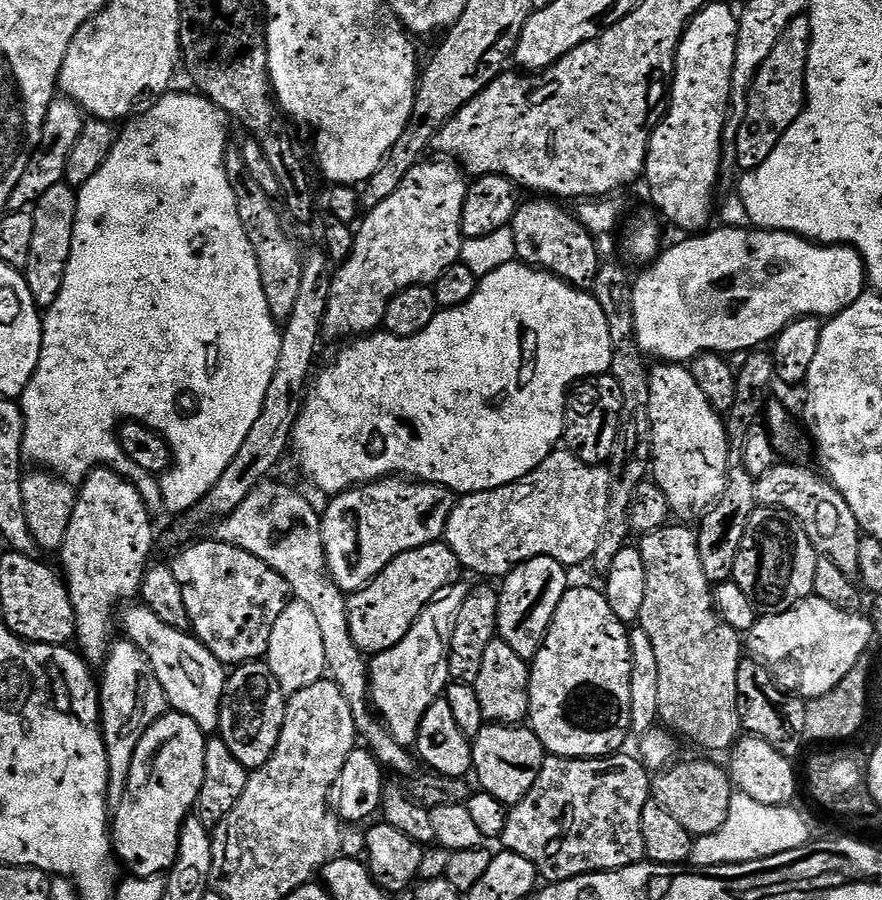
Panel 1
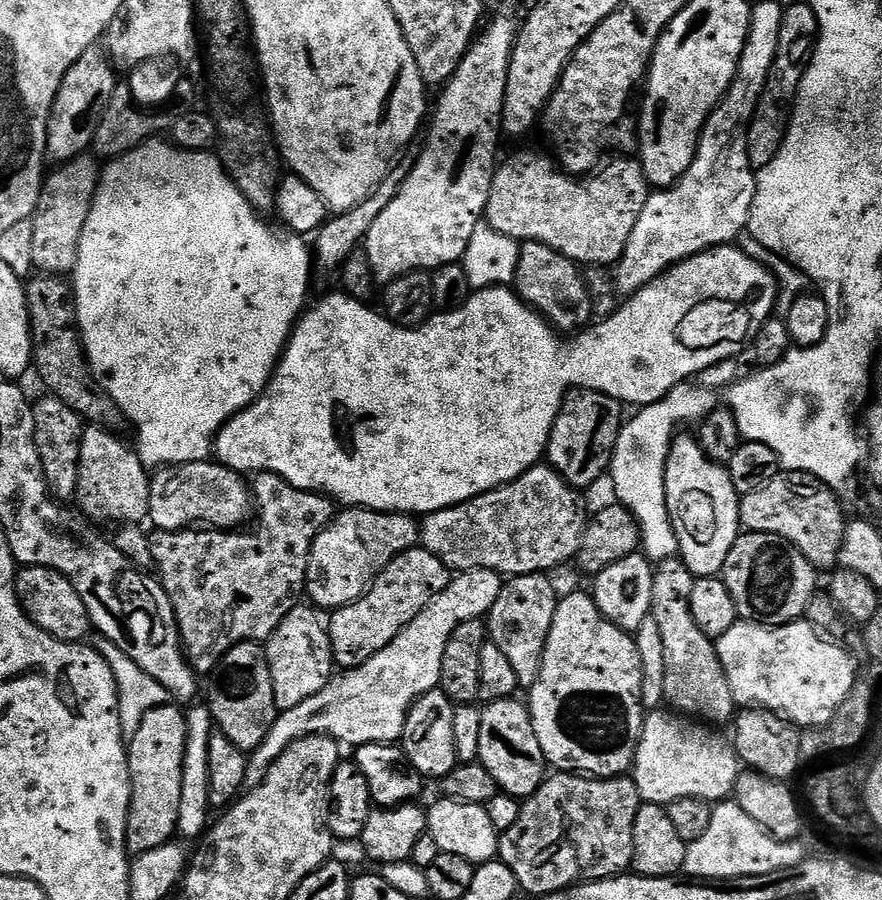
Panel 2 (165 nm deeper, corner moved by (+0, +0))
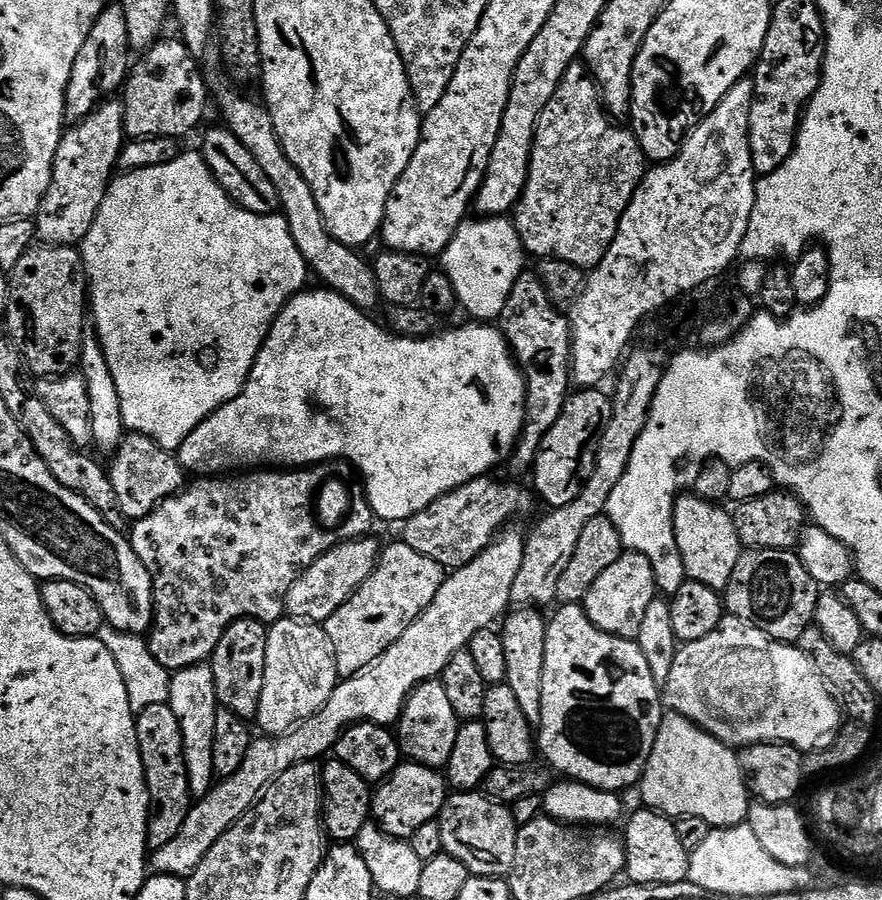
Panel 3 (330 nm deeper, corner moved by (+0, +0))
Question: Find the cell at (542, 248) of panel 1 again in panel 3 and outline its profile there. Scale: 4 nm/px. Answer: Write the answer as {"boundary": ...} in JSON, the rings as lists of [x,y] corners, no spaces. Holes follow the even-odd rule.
{"boundary":[[[525,270],[518,282],[514,282],[514,290],[510,290],[498,327],[524,376],[524,429],[512,450],[510,465],[516,472],[527,473],[536,460],[542,438],[546,438],[550,426],[558,422],[558,414],[562,414],[562,406],[570,395],[572,326],[569,317],[552,303],[539,275]]]}

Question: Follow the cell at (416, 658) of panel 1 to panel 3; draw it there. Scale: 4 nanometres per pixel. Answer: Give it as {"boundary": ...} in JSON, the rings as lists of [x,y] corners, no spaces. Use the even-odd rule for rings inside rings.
{"boundary":[[[501,531],[492,545],[482,549],[469,564],[455,569],[438,590],[434,602],[430,602],[428,609],[409,626],[406,634],[402,634],[402,638],[398,638],[398,642],[391,644],[373,664],[366,666],[355,676],[341,679],[336,689],[330,694],[326,706],[322,706],[318,714],[314,714],[309,720],[304,720],[285,736],[253,739],[250,750],[246,754],[246,762],[242,762],[242,767],[236,773],[230,774],[230,778],[213,783],[212,789],[193,803],[192,809],[186,814],[186,822],[182,822],[182,830],[178,830],[177,836],[171,842],[166,842],[166,846],[157,848],[151,853],[151,871],[161,876],[181,878],[191,876],[194,870],[198,870],[198,862],[206,858],[210,846],[214,846],[214,842],[218,842],[218,838],[222,838],[222,834],[226,834],[226,830],[230,830],[230,826],[234,826],[234,822],[238,822],[242,814],[249,812],[256,805],[257,800],[267,792],[268,787],[282,774],[286,774],[286,770],[290,770],[290,766],[298,766],[301,762],[319,761],[321,759],[319,756],[327,757],[335,749],[340,733],[351,724],[395,725],[399,721],[405,702],[408,701],[408,695],[418,685],[437,679],[450,662],[450,658],[454,658],[454,654],[467,649],[470,638],[474,638],[478,630],[493,627],[509,611],[514,578],[518,576],[518,566],[522,566],[524,557],[525,537],[508,531]]]}

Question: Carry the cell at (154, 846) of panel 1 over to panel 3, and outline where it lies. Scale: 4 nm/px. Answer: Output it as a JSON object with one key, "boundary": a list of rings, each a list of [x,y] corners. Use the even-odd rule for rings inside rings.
{"boundary":[[[170,705],[146,706],[146,710],[136,716],[136,733],[148,787],[148,846],[155,850],[166,846],[166,842],[171,842],[178,830],[182,830],[194,797],[186,774],[182,726],[178,726],[178,718]]]}

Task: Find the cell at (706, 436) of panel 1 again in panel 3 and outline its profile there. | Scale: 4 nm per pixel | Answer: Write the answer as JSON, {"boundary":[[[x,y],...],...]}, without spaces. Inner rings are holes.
{"boundary":[[[684,494],[672,505],[672,521],[674,522],[674,534],[676,535],[676,549],[680,552],[684,575],[687,579],[700,582],[702,586],[708,586],[718,593],[723,593],[730,582],[730,574],[734,574],[734,566],[738,566],[738,558],[741,554],[740,539],[734,530],[734,522],[731,515],[719,503],[704,501],[693,494]]]}

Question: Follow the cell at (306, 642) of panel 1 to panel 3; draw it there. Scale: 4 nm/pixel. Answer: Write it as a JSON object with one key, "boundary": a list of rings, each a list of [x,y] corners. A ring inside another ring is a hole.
{"boundary":[[[285,618],[277,620],[268,630],[266,642],[266,666],[262,678],[262,698],[258,702],[255,723],[260,724],[261,733],[268,736],[285,736],[304,720],[309,720],[314,714],[326,706],[330,694],[338,683],[336,675],[336,663],[332,657],[332,647],[328,641],[328,635],[324,633],[319,624],[310,624],[306,620],[294,620]]]}

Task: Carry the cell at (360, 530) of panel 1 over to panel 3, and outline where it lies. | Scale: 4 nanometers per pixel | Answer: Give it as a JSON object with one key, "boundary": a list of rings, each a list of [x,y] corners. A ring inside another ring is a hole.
{"boundary":[[[361,538],[347,540],[345,544],[334,546],[319,556],[290,586],[284,603],[287,615],[294,620],[323,625],[325,620],[332,617],[334,610],[342,607],[356,593],[358,586],[366,582],[366,578],[376,568],[381,551],[381,545],[376,545],[372,538]]]}

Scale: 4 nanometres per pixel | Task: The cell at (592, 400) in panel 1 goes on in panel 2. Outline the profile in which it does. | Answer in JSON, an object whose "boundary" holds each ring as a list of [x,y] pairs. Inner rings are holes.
{"boundary":[[[573,388],[564,397],[564,404],[560,407],[558,418],[554,422],[554,430],[550,434],[546,460],[557,472],[563,474],[577,489],[585,490],[600,475],[607,473],[612,466],[612,455],[620,437],[620,430],[626,423],[625,405],[605,392],[590,390],[589,388]]]}

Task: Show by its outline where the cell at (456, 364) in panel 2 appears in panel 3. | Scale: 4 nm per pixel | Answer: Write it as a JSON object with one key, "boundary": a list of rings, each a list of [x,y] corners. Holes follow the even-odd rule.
{"boundary":[[[319,290],[320,292],[301,291],[299,294],[289,300],[286,307],[278,313],[272,329],[268,332],[268,336],[264,340],[262,350],[258,354],[258,358],[254,362],[254,366],[250,370],[248,380],[244,384],[244,388],[238,394],[238,398],[234,398],[230,402],[226,402],[226,406],[222,406],[214,414],[210,414],[210,418],[206,418],[191,434],[182,442],[182,446],[178,449],[178,459],[180,465],[184,468],[185,473],[191,474],[196,478],[219,478],[225,474],[240,474],[245,470],[264,470],[269,466],[311,466],[313,464],[323,464],[325,462],[347,462],[358,473],[359,479],[364,486],[364,495],[368,497],[368,505],[372,507],[373,517],[377,521],[380,520],[397,520],[403,522],[408,520],[414,514],[418,514],[422,510],[426,510],[426,506],[430,506],[430,502],[434,502],[438,498],[442,498],[442,494],[450,494],[450,490],[454,490],[458,486],[462,486],[471,480],[479,480],[487,477],[491,468],[496,468],[500,463],[507,461],[511,457],[512,450],[516,446],[516,441],[520,439],[520,431],[524,429],[524,376],[520,373],[520,366],[516,362],[515,356],[512,355],[506,338],[499,327],[493,326],[488,322],[467,322],[461,328],[452,328],[441,330],[435,336],[423,336],[417,340],[413,336],[398,336],[395,332],[389,330],[379,319],[371,320],[373,317],[367,312],[363,312],[358,306],[351,304],[346,297],[339,296],[337,292],[331,290]]]}

